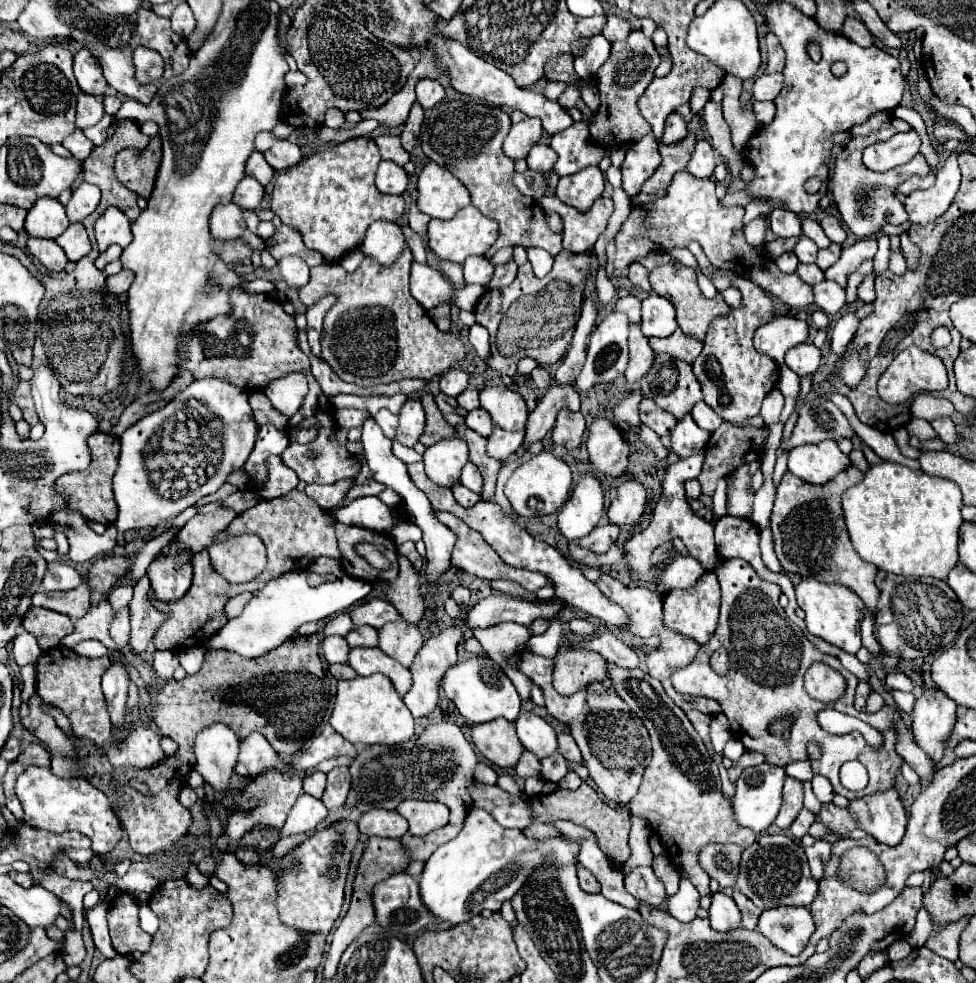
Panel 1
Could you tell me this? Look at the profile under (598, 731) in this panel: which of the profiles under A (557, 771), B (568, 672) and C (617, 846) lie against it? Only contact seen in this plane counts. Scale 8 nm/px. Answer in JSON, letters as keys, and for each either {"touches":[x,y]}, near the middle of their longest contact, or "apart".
{"A":"apart","B":{"touches":[578,689]},"C":{"touches":[611,803]}}

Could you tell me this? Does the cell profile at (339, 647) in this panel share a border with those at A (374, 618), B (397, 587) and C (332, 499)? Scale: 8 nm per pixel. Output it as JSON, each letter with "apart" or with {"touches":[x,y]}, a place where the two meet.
{"A":"apart","B":"apart","C":"apart"}

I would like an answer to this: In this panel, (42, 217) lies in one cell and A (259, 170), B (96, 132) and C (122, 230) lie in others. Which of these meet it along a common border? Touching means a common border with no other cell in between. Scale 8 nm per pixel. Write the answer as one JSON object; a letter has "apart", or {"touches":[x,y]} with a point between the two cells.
{"A":"apart","B":"apart","C":"apart"}

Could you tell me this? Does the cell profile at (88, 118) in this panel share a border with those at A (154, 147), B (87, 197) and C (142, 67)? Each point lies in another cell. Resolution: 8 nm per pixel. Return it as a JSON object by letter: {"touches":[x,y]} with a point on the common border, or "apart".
{"A":"apart","B":"apart","C":"apart"}

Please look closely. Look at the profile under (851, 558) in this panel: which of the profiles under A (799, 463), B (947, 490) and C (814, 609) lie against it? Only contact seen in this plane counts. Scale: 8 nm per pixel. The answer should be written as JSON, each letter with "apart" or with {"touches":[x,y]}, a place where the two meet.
{"A":{"touches":[814,483]},"B":{"touches":[847,528]},"C":{"touches":[840,586]}}

